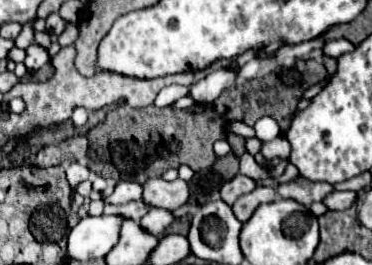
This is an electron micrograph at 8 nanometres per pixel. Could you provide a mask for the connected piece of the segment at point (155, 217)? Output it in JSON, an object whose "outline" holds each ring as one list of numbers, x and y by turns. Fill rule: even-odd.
{"outline":[[150,208,150,212,146,216,140,218,140,226,148,228,148,232,160,236,172,222,174,222,174,214,166,208]]}

